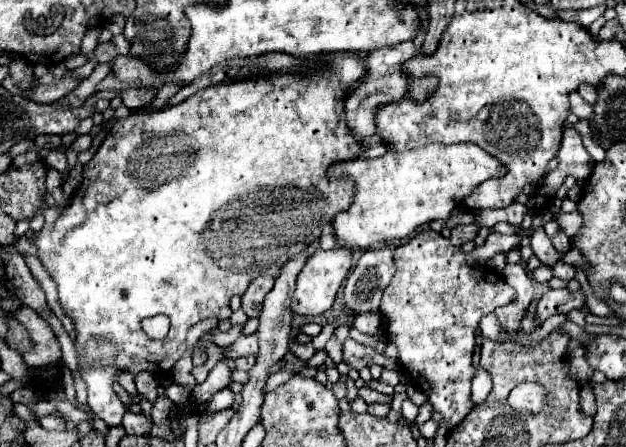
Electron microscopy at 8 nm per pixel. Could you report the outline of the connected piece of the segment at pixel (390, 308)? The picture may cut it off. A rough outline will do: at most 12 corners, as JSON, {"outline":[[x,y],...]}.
{"outline":[[435,230],[381,298],[407,376],[453,428],[479,320],[515,290]]}

